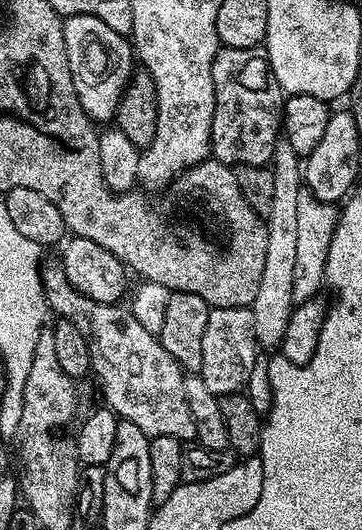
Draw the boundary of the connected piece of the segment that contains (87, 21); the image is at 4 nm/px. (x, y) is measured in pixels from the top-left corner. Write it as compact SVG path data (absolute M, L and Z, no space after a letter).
M69 16L64 19L65 54L69 58L69 70L73 86L81 106L90 120L111 122L116 119L119 103L133 71L133 44L128 37L117 34L110 26L105 26L101 18L92 16Z

